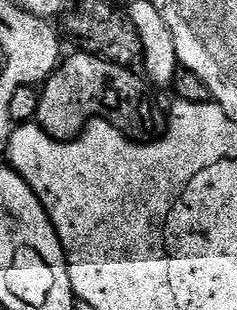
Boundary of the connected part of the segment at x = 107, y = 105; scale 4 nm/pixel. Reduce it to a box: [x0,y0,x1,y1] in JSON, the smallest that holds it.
[35,51,162,142]

